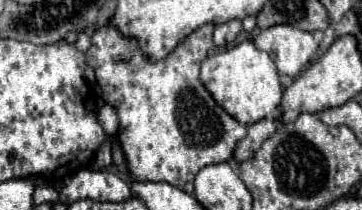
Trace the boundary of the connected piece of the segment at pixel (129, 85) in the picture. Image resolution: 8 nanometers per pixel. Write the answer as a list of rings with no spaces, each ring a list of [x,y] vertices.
[[[108,22],[92,34],[92,46],[86,52],[88,64],[96,72],[96,80],[102,88],[102,98],[118,112],[120,118],[118,140],[128,160],[130,176],[134,180],[168,182],[188,194],[194,194],[194,176],[198,174],[198,170],[208,164],[228,162],[234,156],[236,144],[246,136],[246,126],[234,120],[224,108],[220,108],[214,102],[212,94],[200,82],[200,66],[208,56],[208,50],[214,48],[212,34],[214,34],[214,24],[204,24],[202,28],[194,30],[172,54],[168,54],[158,62],[152,62],[142,52],[136,38],[120,34]]]

